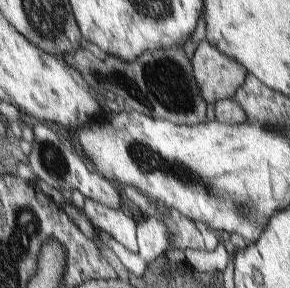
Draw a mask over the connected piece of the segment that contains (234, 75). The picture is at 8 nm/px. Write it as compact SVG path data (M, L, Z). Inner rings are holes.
M207 39L195 49L192 69L201 98L214 106L219 100L234 98L247 78L245 68L239 62L219 52Z

